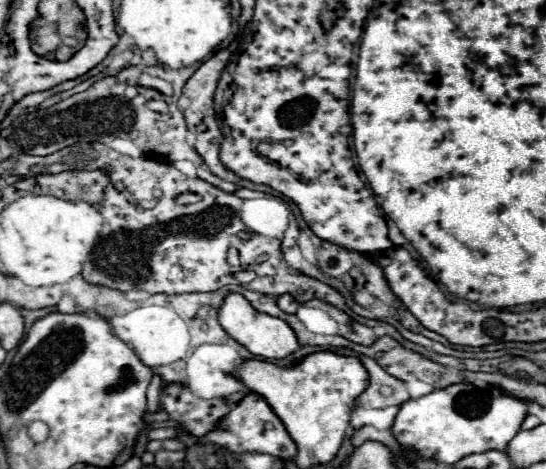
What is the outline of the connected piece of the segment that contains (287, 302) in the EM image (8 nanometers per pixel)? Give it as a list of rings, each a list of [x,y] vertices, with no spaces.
[[[289,294],[279,296],[277,306],[279,306],[283,312],[287,312],[287,314],[295,314],[295,312],[297,312],[297,308],[299,308],[299,304],[297,304],[297,302],[293,300],[293,296],[289,296]]]

